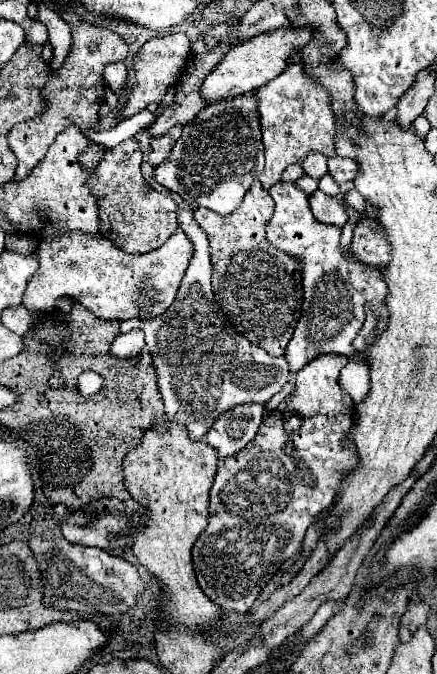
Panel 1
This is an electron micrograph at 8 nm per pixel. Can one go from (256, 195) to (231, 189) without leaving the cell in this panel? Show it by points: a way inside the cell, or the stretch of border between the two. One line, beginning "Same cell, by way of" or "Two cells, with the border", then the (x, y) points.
Two cells, with the border (193, 210), (205, 207), (222, 215), (232, 213), (242, 204), (244, 195), (252, 186), (254, 179), (259, 178)

